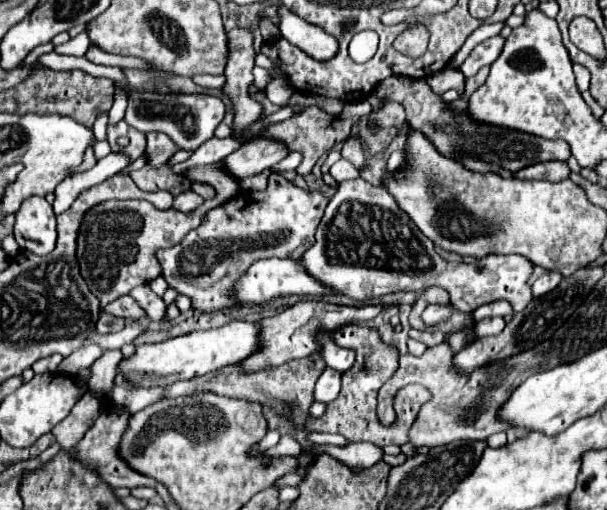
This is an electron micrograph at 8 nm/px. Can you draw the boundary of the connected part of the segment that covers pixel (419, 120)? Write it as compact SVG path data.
M389 77L377 85L377 97L399 101L405 107L409 125L415 131L421 131L437 147L437 151L449 159L475 157L485 163L497 163L507 171L517 171L521 167L541 163L541 161L567 161L571 155L569 145L563 139L549 141L523 131L509 131L505 127L477 123L475 119L469 119L467 109L455 113L451 109L451 103L445 101L441 95L433 93L423 79Z

